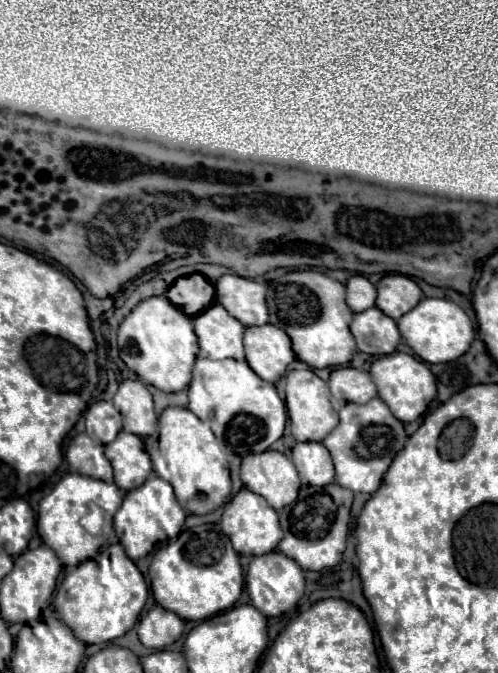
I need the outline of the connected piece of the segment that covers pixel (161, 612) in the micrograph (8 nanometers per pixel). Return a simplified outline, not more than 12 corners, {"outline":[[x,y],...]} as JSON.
{"outline":[[153,606],[139,622],[143,646],[163,650],[183,634],[183,620]]}

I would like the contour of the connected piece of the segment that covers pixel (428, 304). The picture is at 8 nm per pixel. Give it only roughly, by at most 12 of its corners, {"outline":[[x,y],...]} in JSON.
{"outline":[[423,298],[397,326],[429,364],[457,360],[475,338],[469,316]]}

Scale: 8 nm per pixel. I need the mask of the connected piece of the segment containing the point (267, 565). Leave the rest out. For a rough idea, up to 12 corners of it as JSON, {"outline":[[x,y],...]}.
{"outline":[[279,552],[253,558],[253,606],[281,616],[305,592],[303,570]]}

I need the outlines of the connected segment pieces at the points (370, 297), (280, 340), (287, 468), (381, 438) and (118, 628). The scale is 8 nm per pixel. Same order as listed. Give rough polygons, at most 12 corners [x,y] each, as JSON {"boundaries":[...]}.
{"boundaries":[[[361,274],[347,280],[347,306],[375,306],[375,286]],[[245,330],[245,358],[275,384],[295,360],[287,332]],[[247,454],[241,482],[275,510],[295,502],[299,474],[291,458]],[[381,398],[347,402],[323,440],[335,482],[373,494],[407,442]],[[121,544],[65,574],[55,612],[85,644],[127,634],[149,590]]]}

